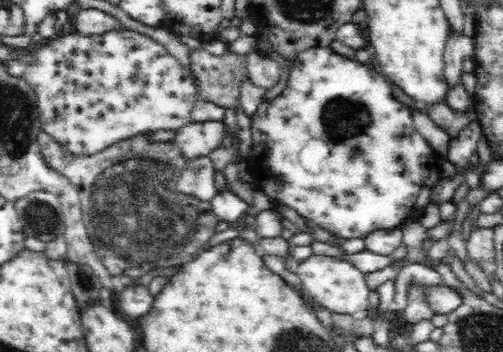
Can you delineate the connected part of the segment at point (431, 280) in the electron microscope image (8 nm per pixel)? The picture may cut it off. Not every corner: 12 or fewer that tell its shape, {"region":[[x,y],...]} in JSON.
{"region":[[404,264],[394,280],[393,308],[407,307],[413,284],[439,286],[441,274],[431,266]]}

